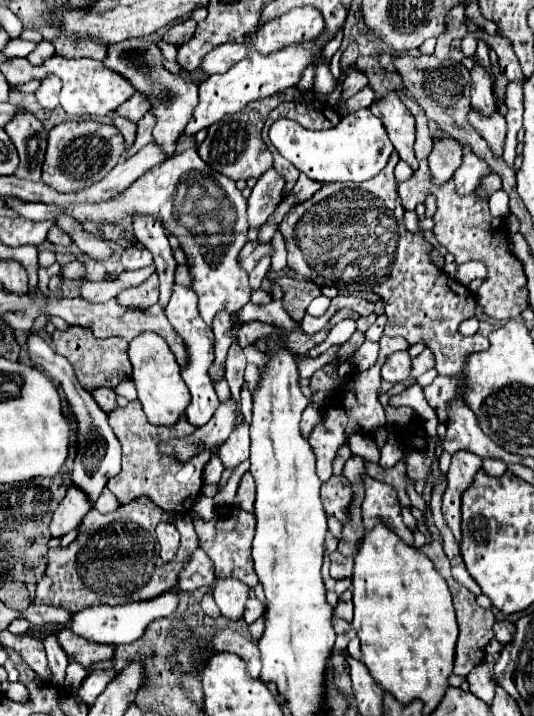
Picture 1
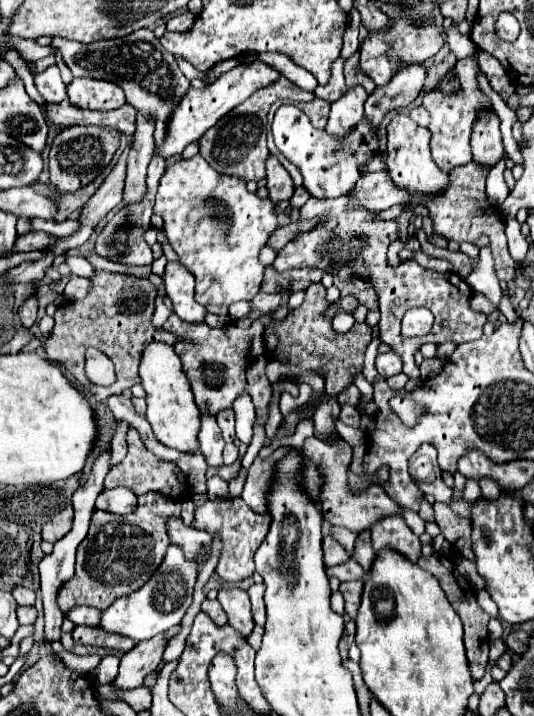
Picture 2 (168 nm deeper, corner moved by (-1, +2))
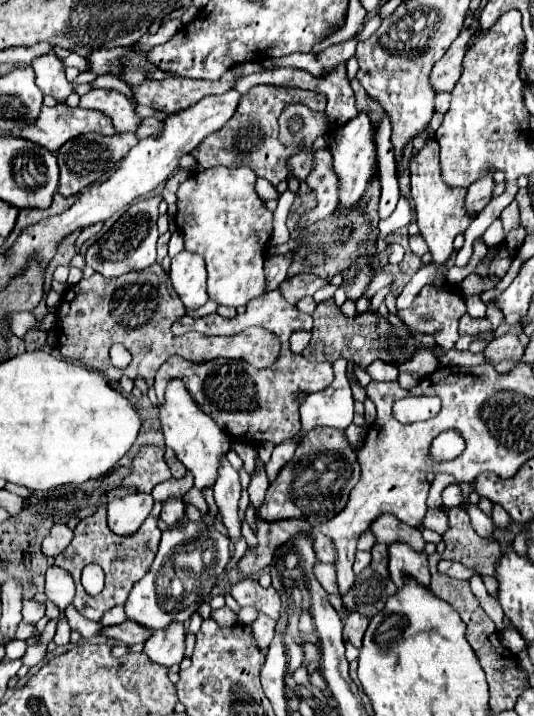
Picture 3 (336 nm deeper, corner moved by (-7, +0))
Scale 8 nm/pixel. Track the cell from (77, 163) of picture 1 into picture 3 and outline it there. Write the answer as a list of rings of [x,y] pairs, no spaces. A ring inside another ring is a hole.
[[[84,134],[80,138],[72,138],[66,142],[58,152],[58,166],[60,166],[60,186],[58,192],[68,198],[78,194],[82,188],[96,184],[106,172],[110,172],[134,146],[138,144],[136,134],[120,134],[120,136],[102,136],[102,134]]]

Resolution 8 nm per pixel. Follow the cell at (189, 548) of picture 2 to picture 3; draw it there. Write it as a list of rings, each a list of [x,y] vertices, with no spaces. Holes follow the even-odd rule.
[[[168,498],[168,500],[162,502],[160,518],[162,518],[168,526],[176,526],[176,522],[184,518],[184,508],[186,508],[186,504],[182,502],[182,498]]]

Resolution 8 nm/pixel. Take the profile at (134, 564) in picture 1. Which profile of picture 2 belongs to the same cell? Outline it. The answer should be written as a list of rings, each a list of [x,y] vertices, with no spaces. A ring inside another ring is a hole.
[[[158,492],[138,496],[136,510],[126,516],[96,510],[90,522],[88,536],[78,546],[76,574],[58,590],[58,608],[66,612],[72,606],[82,604],[106,610],[116,598],[140,590],[166,556],[166,550],[170,546],[166,522],[170,518],[180,518],[180,502],[170,500]]]

